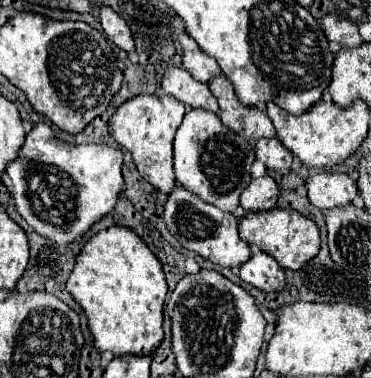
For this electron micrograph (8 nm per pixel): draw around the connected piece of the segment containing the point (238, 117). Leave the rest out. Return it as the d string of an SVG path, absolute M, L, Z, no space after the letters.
M217 76L211 80L209 90L219 102L221 108L221 122L233 130L235 134L243 136L249 142L257 142L259 138L275 138L273 124L269 122L269 116L263 112L263 108L245 110L241 102L237 102L237 96L233 94L233 86L225 76Z

